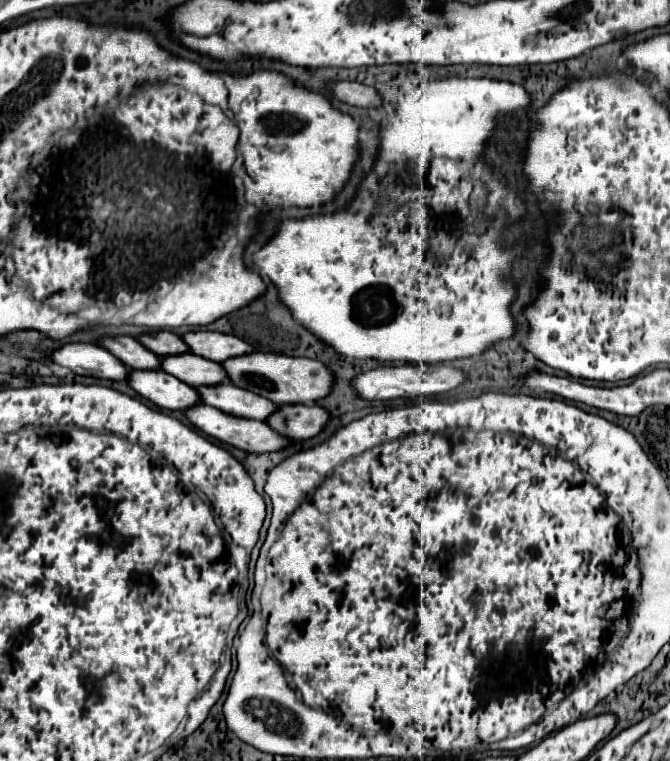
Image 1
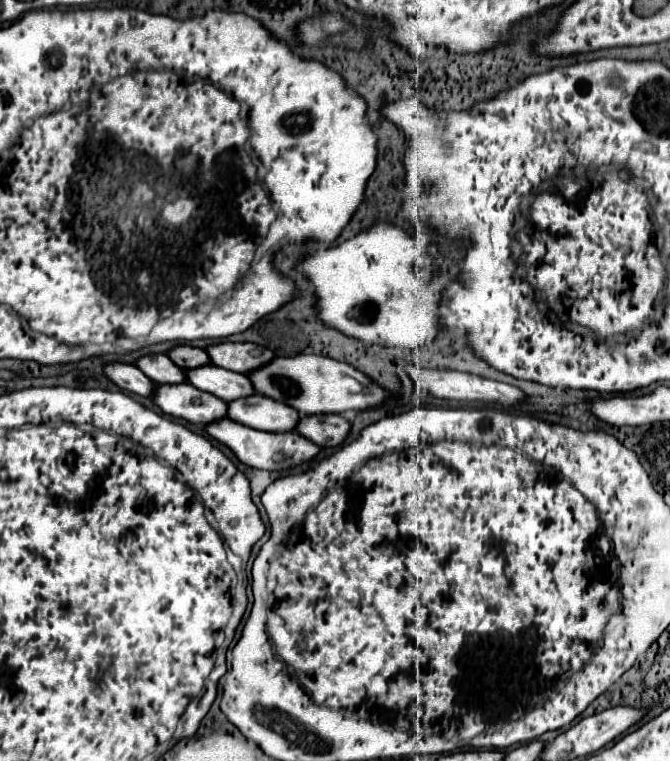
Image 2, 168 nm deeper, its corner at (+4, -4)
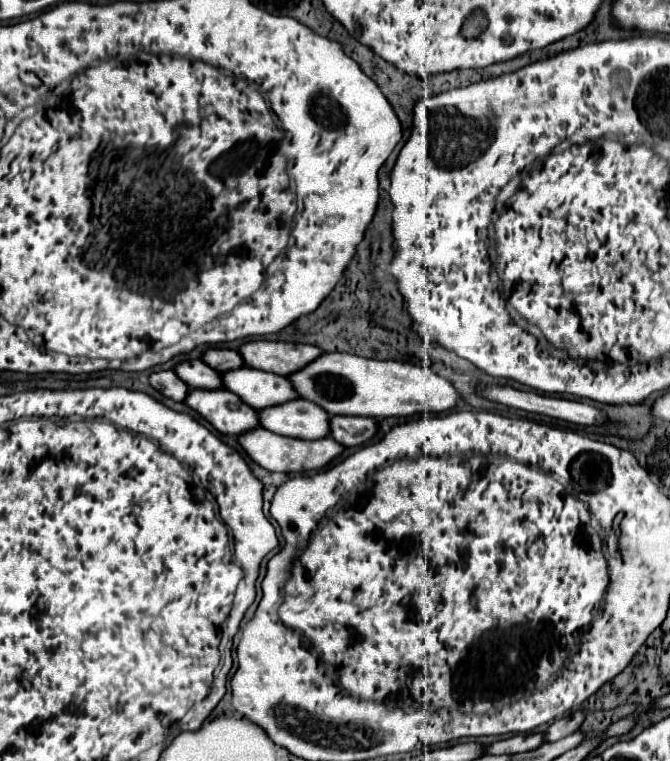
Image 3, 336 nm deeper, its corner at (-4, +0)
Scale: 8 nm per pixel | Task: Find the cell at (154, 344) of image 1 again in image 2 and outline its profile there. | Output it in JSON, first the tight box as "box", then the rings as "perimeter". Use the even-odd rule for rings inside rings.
{"box":[167,345,209,369],"perimeter":[[[177,345],[171,351],[167,351],[167,355],[171,357],[171,361],[177,367],[183,367],[183,369],[195,369],[195,367],[209,363],[207,353],[199,347],[191,347],[191,345]]]}

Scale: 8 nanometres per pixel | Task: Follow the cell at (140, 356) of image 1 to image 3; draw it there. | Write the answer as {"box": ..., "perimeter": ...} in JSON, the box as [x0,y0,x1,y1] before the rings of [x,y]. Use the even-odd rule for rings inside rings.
{"box":[175,359,223,389],"perimeter":[[[201,359],[195,361],[185,361],[181,365],[177,365],[175,373],[191,387],[191,389],[223,389],[221,385],[221,373],[217,373],[215,369],[211,369],[207,363],[203,363]]]}

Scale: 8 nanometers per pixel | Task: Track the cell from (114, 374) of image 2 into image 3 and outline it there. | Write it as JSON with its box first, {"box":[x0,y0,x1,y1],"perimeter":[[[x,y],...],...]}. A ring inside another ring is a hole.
{"box":[151,371,189,401],"perimeter":[[[173,371],[153,373],[151,375],[151,385],[173,401],[183,401],[189,393],[189,385],[185,385]]]}

